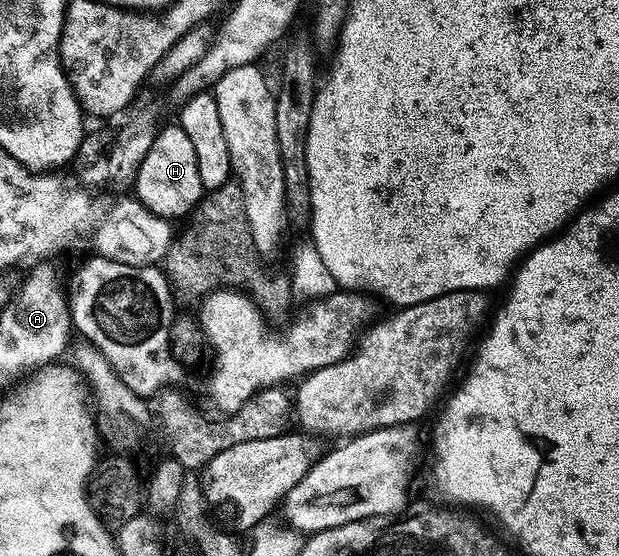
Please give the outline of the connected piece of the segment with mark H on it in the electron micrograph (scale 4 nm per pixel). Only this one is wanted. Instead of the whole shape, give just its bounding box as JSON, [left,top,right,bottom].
[134,124,205,220]

